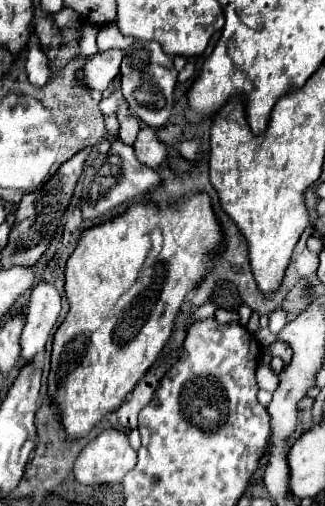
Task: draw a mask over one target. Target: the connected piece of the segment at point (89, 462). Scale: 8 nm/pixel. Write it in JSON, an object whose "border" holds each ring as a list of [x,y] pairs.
{"border":[[[118,429],[102,431],[94,441],[90,441],[74,463],[74,477],[82,485],[96,483],[122,483],[124,475],[136,465],[136,451],[128,443],[128,435]]]}

